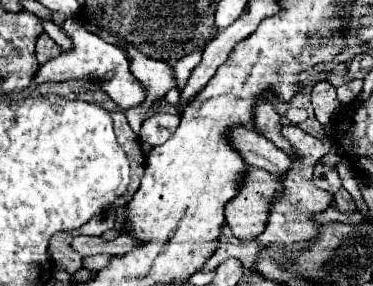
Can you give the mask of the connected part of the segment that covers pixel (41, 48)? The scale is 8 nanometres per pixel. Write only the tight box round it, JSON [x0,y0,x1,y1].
[37,38,61,64]

